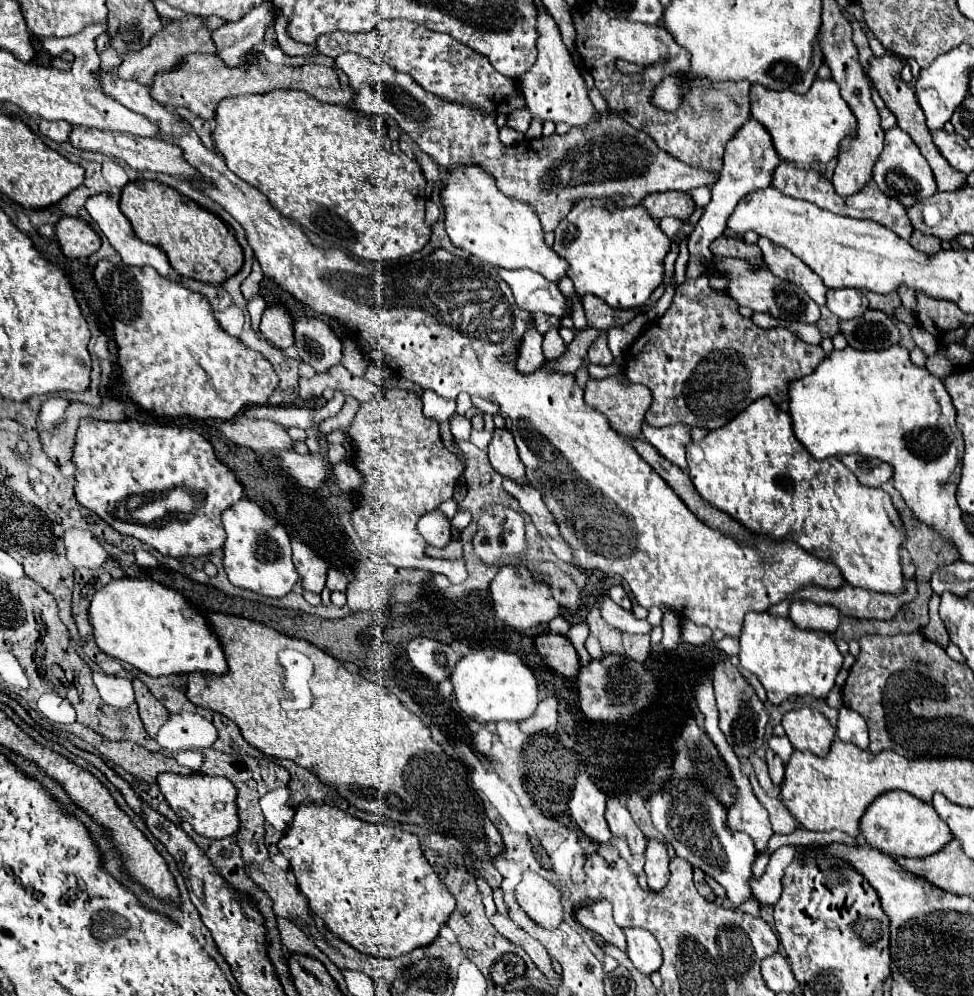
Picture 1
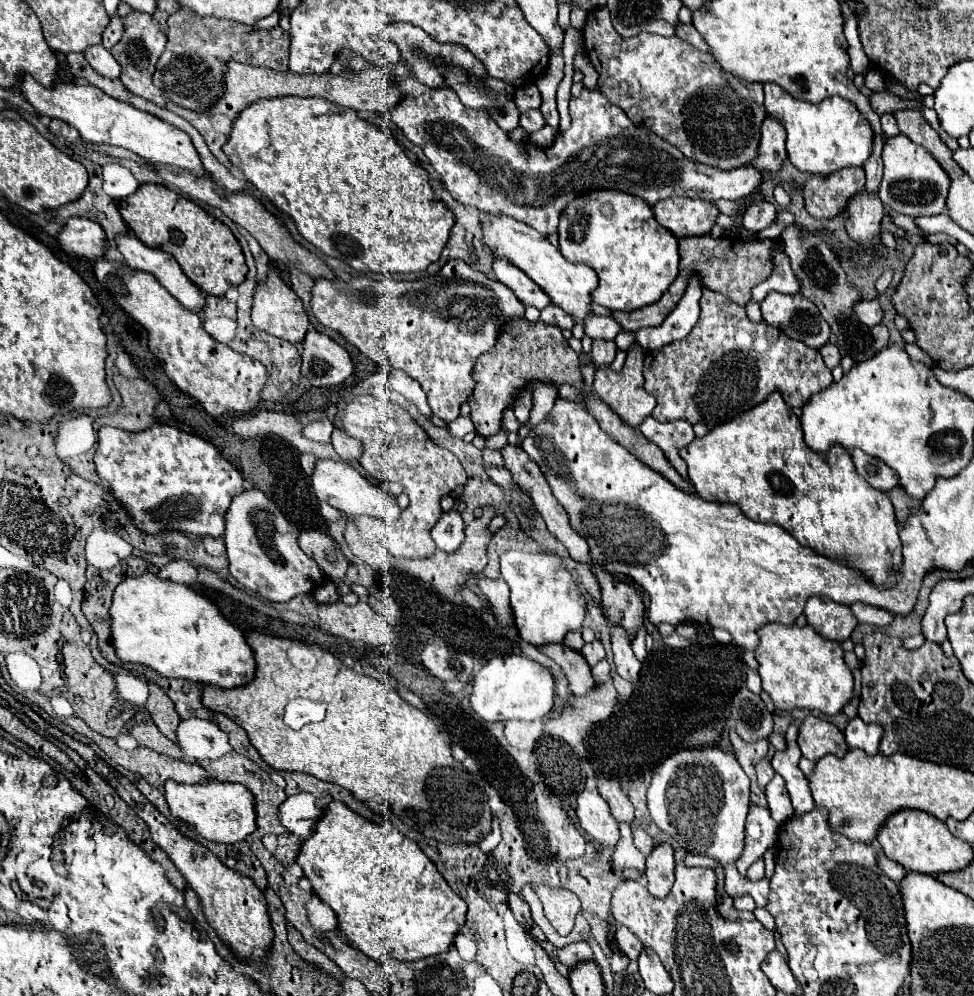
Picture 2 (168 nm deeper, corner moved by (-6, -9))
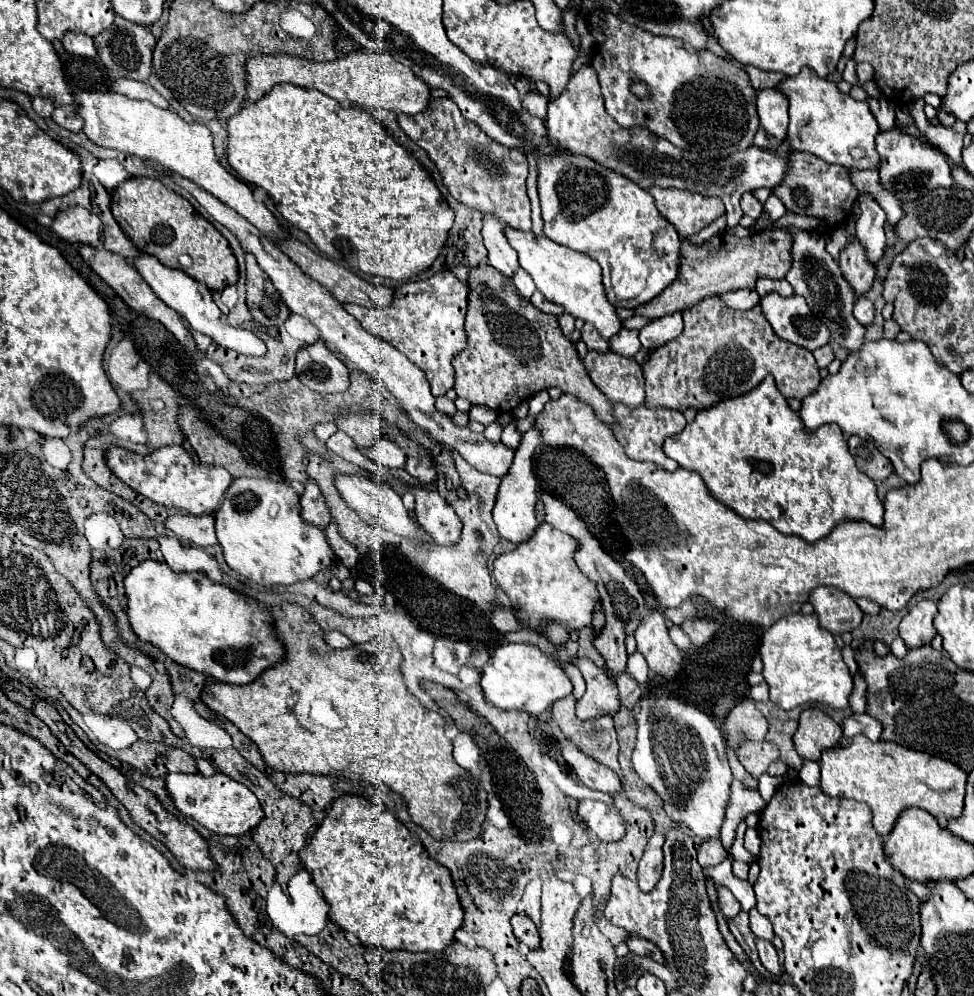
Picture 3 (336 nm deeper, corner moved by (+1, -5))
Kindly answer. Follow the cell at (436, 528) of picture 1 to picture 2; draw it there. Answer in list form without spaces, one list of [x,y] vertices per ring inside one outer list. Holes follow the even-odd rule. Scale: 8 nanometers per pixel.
[[[458,510],[444,512],[444,516],[432,528],[432,540],[444,552],[454,552],[464,540],[464,522]]]

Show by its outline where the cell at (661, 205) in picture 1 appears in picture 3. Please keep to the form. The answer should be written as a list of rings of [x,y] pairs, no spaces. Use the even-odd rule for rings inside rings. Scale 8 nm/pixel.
[[[657,186],[649,188],[649,192],[655,198],[657,210],[677,228],[677,232],[683,238],[703,230],[713,220],[725,214],[723,202],[711,196],[701,196],[677,188],[657,188]]]

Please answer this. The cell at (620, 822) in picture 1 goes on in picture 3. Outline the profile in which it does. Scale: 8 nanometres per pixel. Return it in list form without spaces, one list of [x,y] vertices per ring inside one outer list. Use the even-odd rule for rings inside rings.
[[[563,740],[561,742],[561,754],[565,762],[575,770],[581,784],[585,784],[591,790],[601,790],[607,794],[615,794],[621,788],[619,776],[609,770],[605,764],[597,762],[595,758],[583,754],[573,742]]]

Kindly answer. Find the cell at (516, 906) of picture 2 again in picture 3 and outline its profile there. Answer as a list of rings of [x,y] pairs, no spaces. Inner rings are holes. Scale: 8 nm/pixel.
[[[515,914],[513,920],[511,920],[511,924],[513,924],[513,934],[517,936],[519,942],[523,942],[531,950],[539,948],[541,938],[539,938],[539,932],[537,932],[537,926],[533,924],[533,920],[529,916]]]

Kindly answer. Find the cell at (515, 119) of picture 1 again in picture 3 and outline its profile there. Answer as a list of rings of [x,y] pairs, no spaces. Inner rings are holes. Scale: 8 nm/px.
[[[529,92],[529,94],[523,98],[523,104],[525,104],[525,110],[531,112],[533,116],[545,118],[549,98],[547,98],[547,96],[541,96],[541,94],[533,94],[533,92]]]

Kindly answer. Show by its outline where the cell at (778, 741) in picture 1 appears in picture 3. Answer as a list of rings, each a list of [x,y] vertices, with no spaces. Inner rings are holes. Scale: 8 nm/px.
[[[805,762],[803,768],[799,770],[799,778],[807,784],[807,786],[819,786],[819,764],[817,762]]]

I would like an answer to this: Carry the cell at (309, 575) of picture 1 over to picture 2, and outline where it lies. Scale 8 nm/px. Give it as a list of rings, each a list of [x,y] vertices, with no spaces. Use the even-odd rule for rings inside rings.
[[[302,530],[298,542],[302,552],[316,560],[326,580],[340,580],[346,576],[348,560],[328,534],[320,530]]]

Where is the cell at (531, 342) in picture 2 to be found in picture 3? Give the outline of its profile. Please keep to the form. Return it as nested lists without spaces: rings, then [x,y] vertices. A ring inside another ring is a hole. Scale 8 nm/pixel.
[[[489,264],[471,266],[467,284],[467,346],[451,360],[455,368],[453,388],[457,396],[467,398],[471,404],[483,404],[499,414],[507,414],[539,390],[557,386],[563,392],[581,396],[581,400],[591,404],[605,424],[609,422],[609,408],[613,404],[589,378],[573,342],[561,332],[553,314],[545,314],[537,310],[529,300],[523,300],[517,294],[513,280]]]

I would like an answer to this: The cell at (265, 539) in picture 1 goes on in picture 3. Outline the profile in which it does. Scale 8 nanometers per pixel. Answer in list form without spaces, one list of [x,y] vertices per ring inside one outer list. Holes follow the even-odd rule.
[[[237,478],[217,508],[215,520],[217,540],[229,568],[261,586],[309,580],[335,560],[325,532],[301,518],[299,494],[285,480]]]

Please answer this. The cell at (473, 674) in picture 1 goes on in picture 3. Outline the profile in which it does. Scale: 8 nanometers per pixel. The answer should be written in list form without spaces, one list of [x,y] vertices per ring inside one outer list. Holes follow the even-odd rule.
[[[523,642],[503,644],[491,654],[491,660],[483,666],[481,686],[487,702],[495,704],[497,708],[525,710],[529,714],[545,712],[555,700],[565,698],[573,692],[573,684],[559,662],[553,656],[541,652],[539,646]]]

